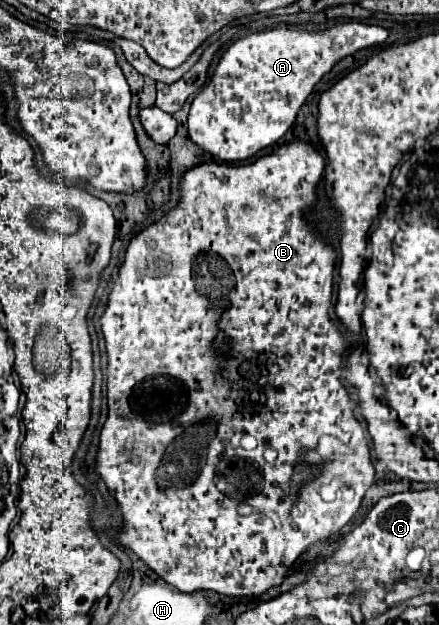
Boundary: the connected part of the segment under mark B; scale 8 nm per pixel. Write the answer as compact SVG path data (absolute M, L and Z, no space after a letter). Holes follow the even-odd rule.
M302 140L284 144L274 154L262 156L256 162L244 166L224 166L218 162L204 162L200 166L194 166L182 178L180 204L174 210L170 210L162 220L144 228L136 238L130 240L126 248L126 260L120 266L118 278L114 280L114 290L108 298L108 306L100 318L108 352L108 420L100 434L96 470L106 482L108 490L118 500L118 506L124 516L124 528L118 534L120 544L136 552L138 558L142 558L160 578L164 578L168 584L182 592L214 590L226 596L252 596L262 594L272 586L278 586L286 576L288 568L310 544L334 536L352 520L352 516L360 508L366 490L374 482L374 466L370 460L366 434L362 430L362 424L354 416L354 404L348 398L348 392L340 382L340 364L346 340L342 338L342 334L330 318L332 272L336 254L332 252L332 248L324 244L322 238L316 236L316 232L306 224L302 216L304 208L312 206L316 200L316 184L322 172L324 158ZM244 434L252 434L258 440L258 446L250 452L242 450L240 446ZM322 434L332 434L340 442L360 442L354 454L344 456L342 488L334 488L336 498L326 500L326 504L298 504L296 500L292 500L290 510L284 510L284 500L278 500L278 496L268 496L268 488L282 488L290 480L290 458L296 458L298 446L316 444L316 440ZM266 448L274 448L278 452L278 458L288 462L278 462L274 466L268 464L262 456ZM354 466L364 466L364 474L354 474Z

